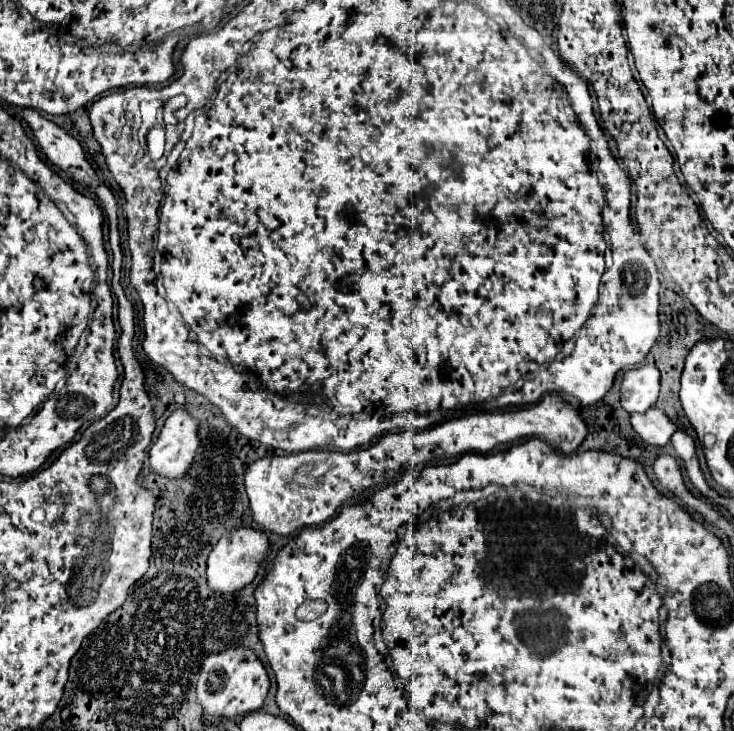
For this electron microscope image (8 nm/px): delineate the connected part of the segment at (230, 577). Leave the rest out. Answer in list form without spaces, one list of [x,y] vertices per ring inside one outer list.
[[[242,526],[224,534],[207,559],[207,583],[215,593],[235,594],[236,590],[250,584],[260,568],[260,562],[266,560],[270,550],[268,536],[262,530],[254,530],[250,526]]]

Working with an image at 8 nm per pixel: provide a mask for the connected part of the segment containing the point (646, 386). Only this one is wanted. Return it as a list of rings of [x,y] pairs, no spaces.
[[[642,364],[624,374],[622,408],[626,412],[644,412],[656,404],[660,390],[660,370],[654,364]]]

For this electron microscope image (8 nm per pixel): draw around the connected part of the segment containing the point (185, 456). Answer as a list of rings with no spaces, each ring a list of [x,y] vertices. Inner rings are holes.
[[[184,394],[176,396],[176,412],[168,416],[156,444],[150,448],[150,468],[156,474],[182,480],[198,452],[198,422],[184,408]]]

